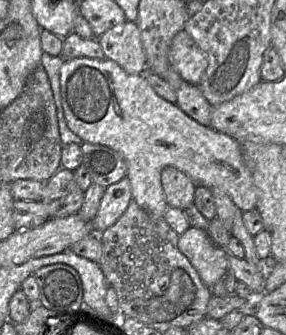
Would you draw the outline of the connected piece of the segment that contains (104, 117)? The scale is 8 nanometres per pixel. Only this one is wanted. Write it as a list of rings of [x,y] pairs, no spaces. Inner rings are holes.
[[[80,57],[64,60],[60,68],[60,93],[61,104],[64,111],[65,120],[69,129],[82,139],[83,142],[105,145],[121,153],[127,163],[127,177],[131,183],[132,199],[146,212],[155,217],[164,217],[169,207],[161,183],[161,171],[166,166],[173,166],[185,173],[197,186],[207,188],[219,188],[226,193],[235,205],[243,212],[256,209],[257,195],[256,188],[250,170],[245,165],[240,141],[222,132],[216,131],[211,126],[203,126],[184,113],[176,103],[170,103],[160,97],[147,81],[144,74],[129,74],[118,63],[111,59]]]

